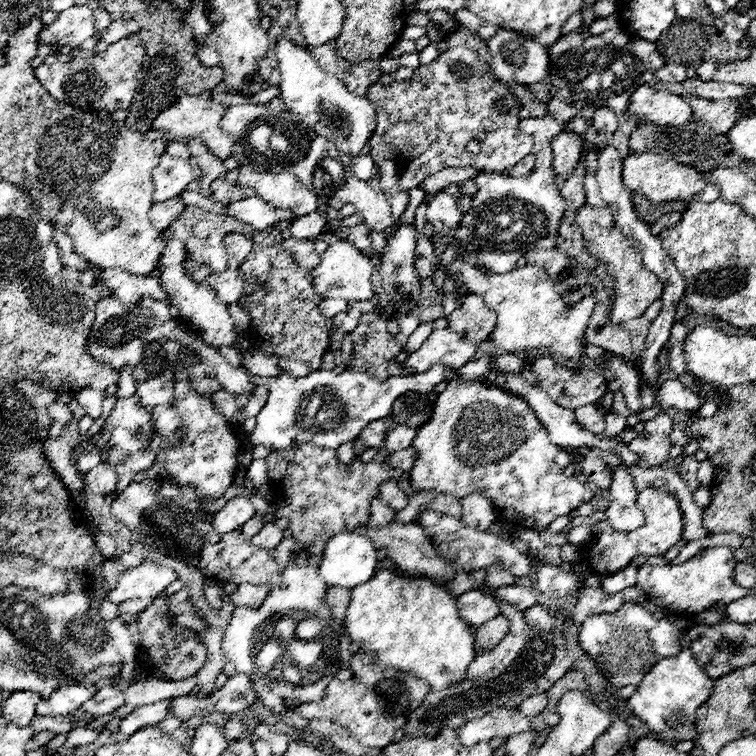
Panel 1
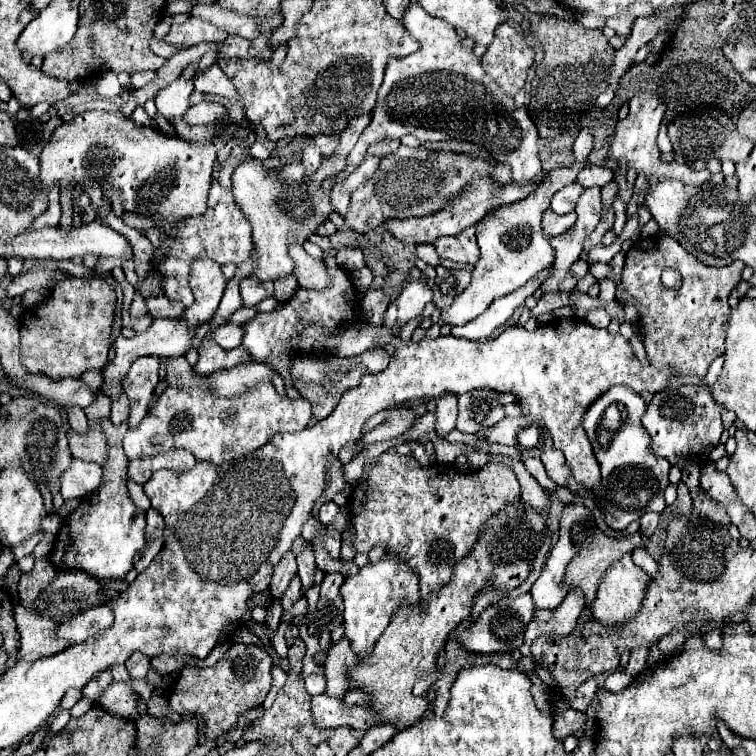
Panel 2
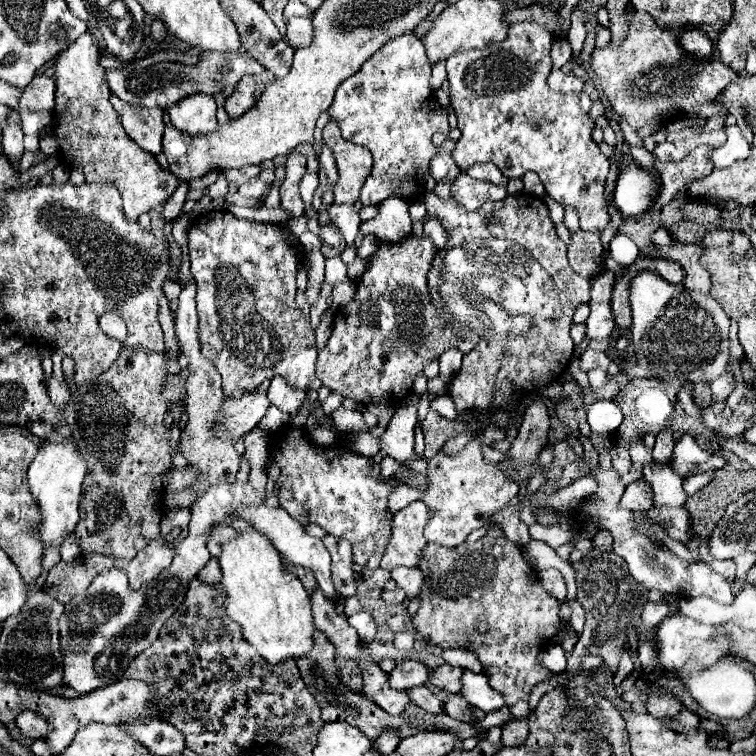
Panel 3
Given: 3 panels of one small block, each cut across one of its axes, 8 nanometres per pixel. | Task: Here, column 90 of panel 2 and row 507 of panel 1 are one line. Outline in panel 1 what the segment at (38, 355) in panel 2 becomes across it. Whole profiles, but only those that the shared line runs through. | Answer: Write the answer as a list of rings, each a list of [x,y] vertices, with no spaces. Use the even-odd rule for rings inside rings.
[[[298,444],[292,450],[272,450],[270,456],[266,458],[266,464],[268,464],[270,480],[278,486],[278,492],[282,494],[282,498],[278,500],[278,508],[286,508],[286,510],[278,510],[278,516],[290,520],[292,536],[298,542],[306,544],[311,555],[322,555],[324,544],[334,534],[352,532],[356,526],[368,522],[370,500],[378,494],[380,482],[384,482],[392,476],[392,468],[386,462],[382,462],[382,464],[376,464],[376,462],[364,464],[364,462],[356,460],[352,466],[344,468],[344,466],[338,464],[336,450],[318,448],[318,446],[312,446],[312,444]]]

